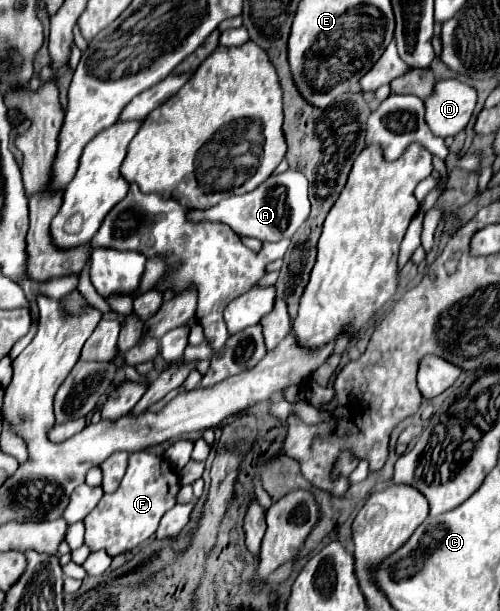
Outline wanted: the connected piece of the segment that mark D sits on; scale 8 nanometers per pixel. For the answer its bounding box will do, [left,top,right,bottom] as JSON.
[423,78,477,138]

